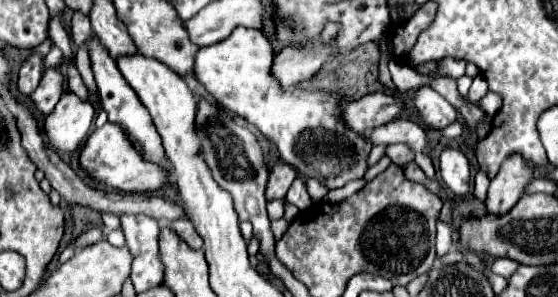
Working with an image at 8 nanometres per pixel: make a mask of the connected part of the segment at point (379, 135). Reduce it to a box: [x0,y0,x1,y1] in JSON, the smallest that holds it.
[365,117,435,179]

